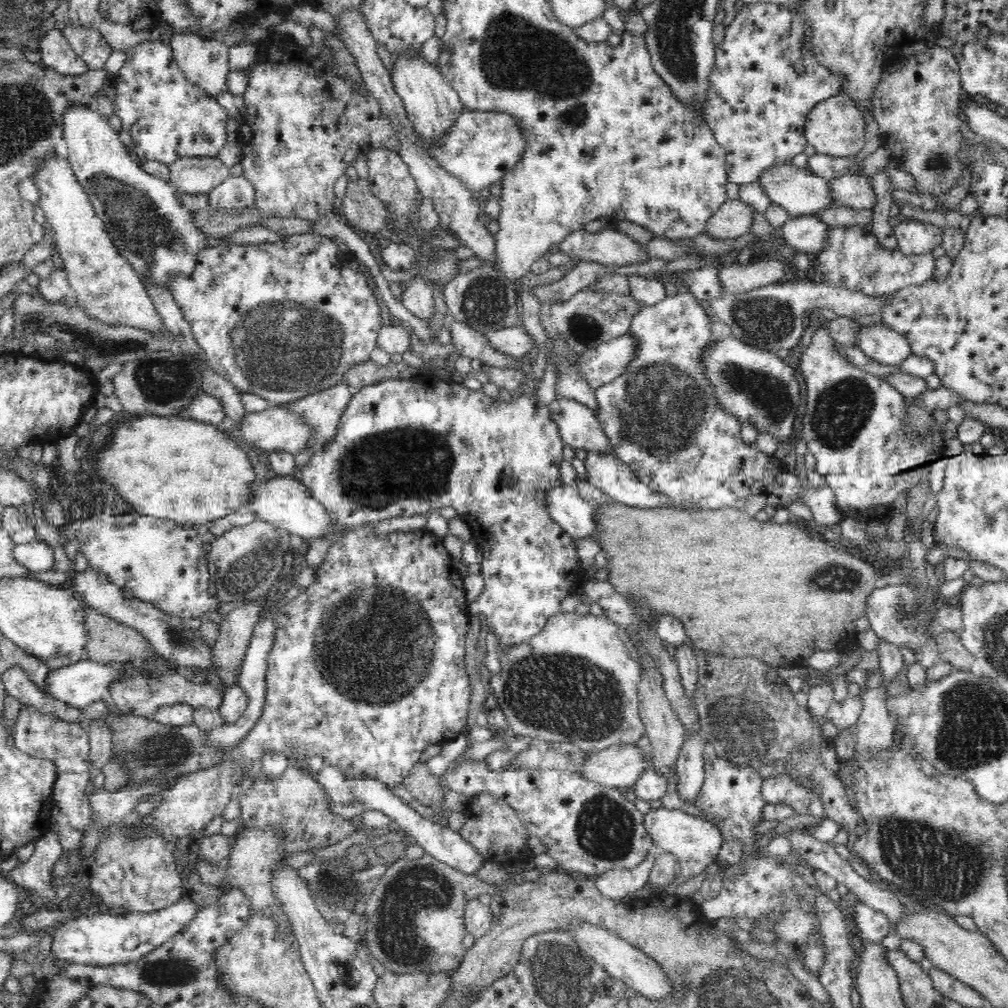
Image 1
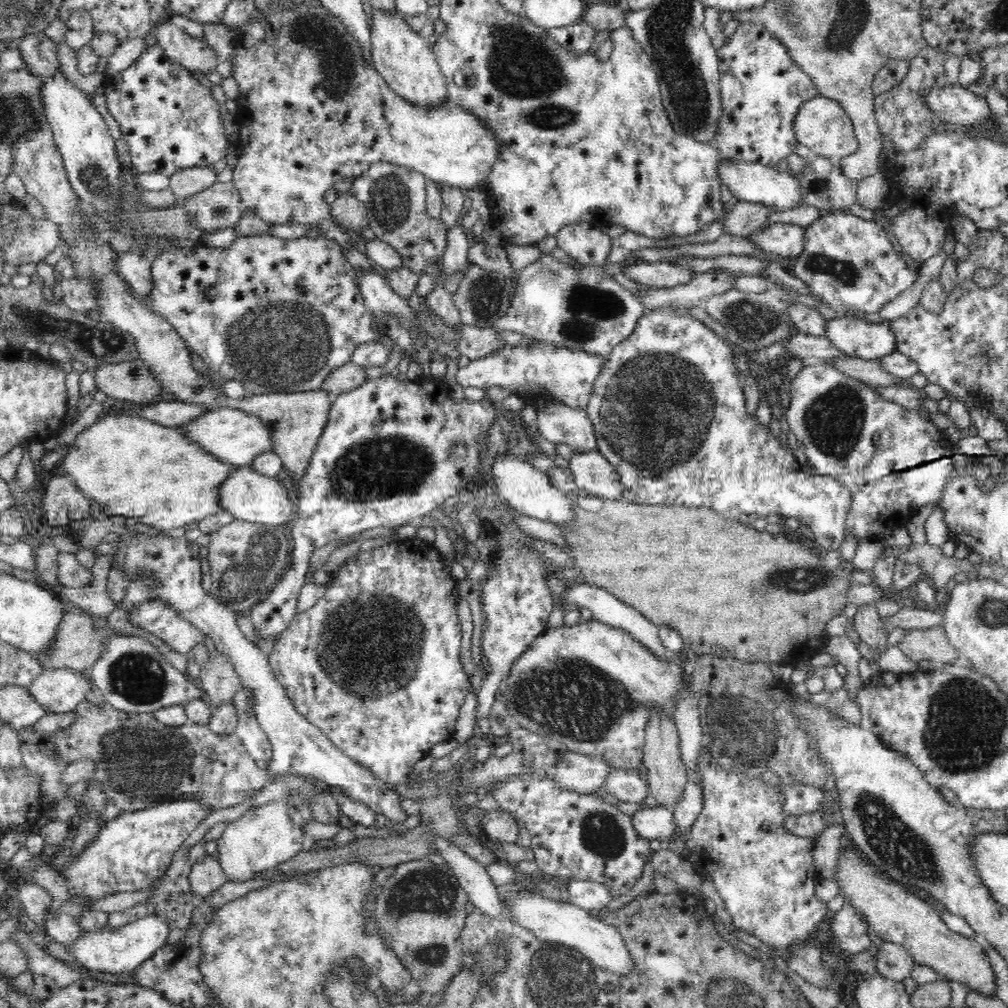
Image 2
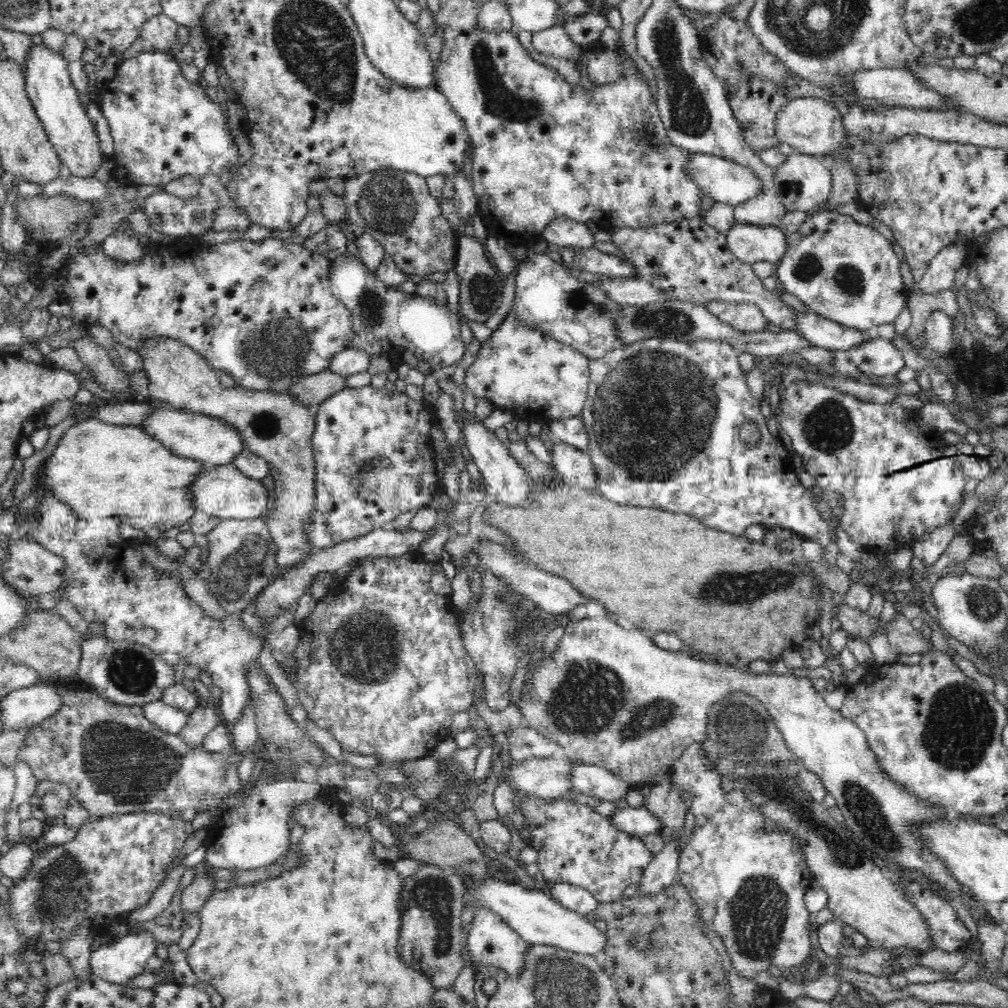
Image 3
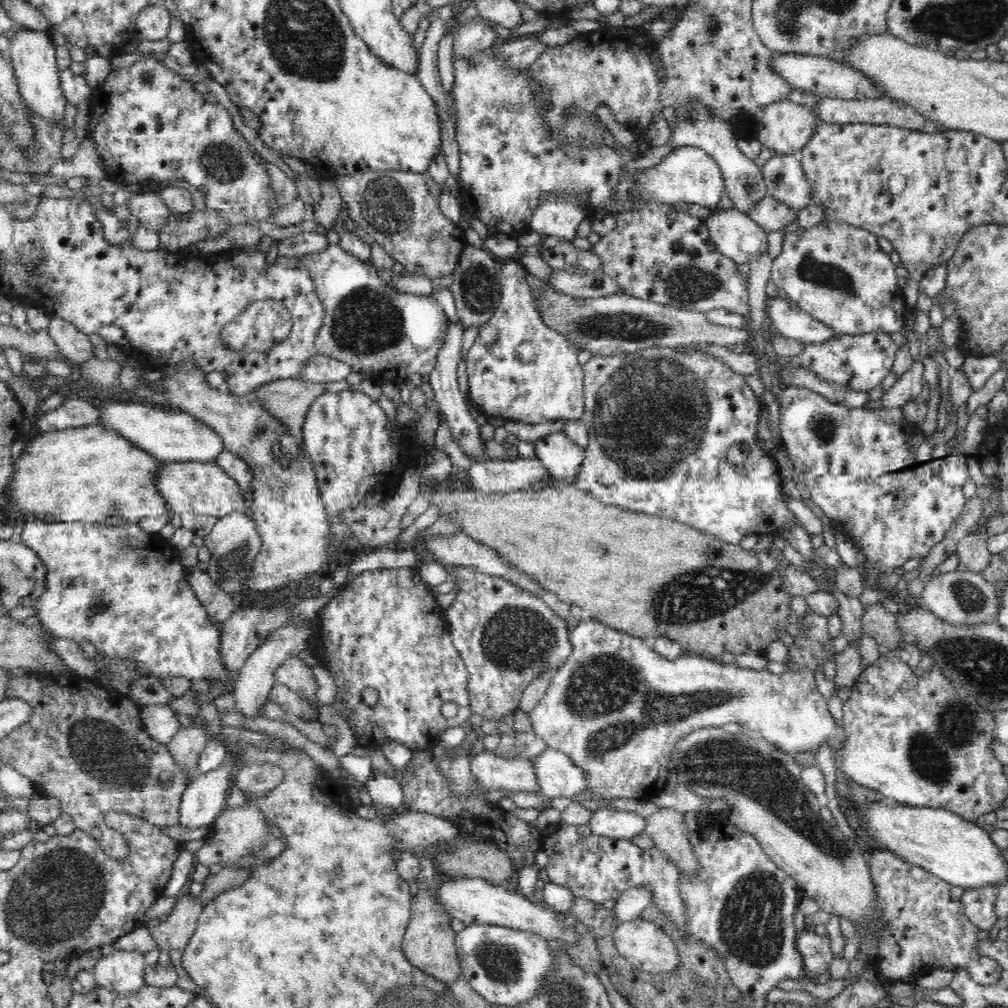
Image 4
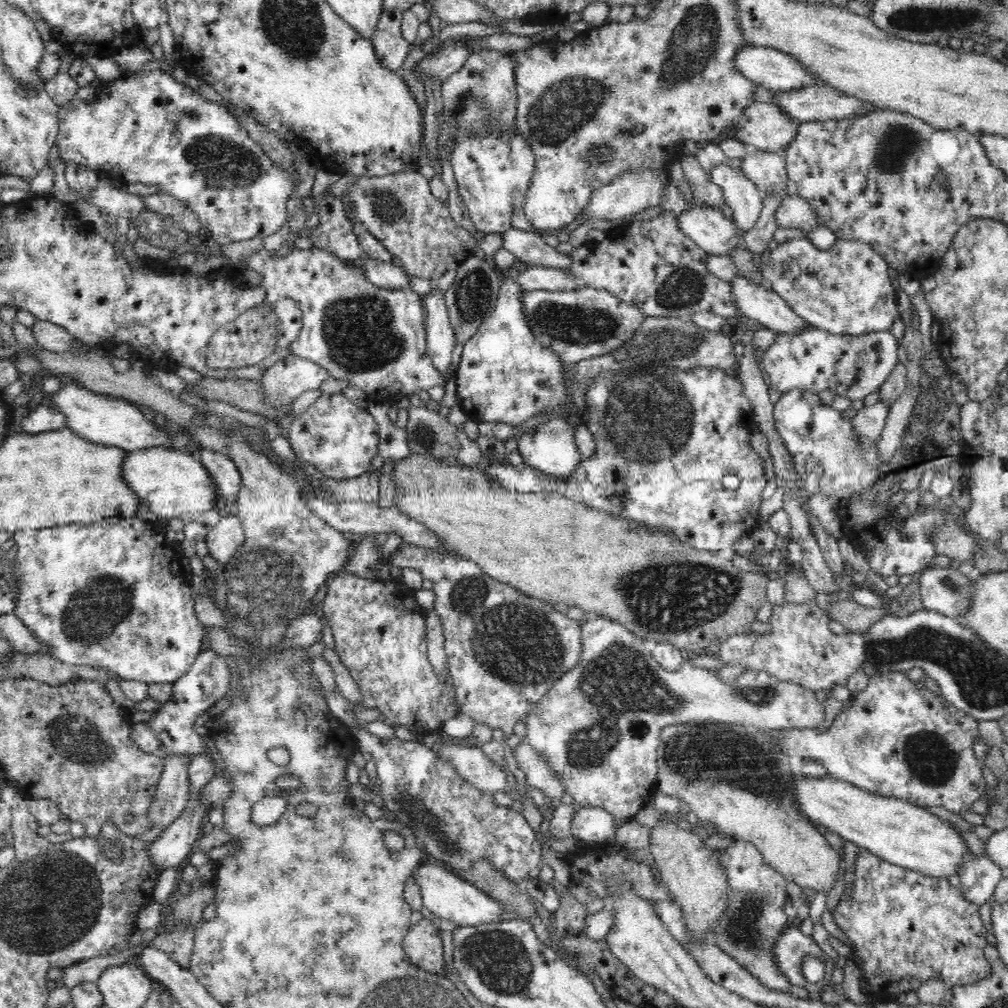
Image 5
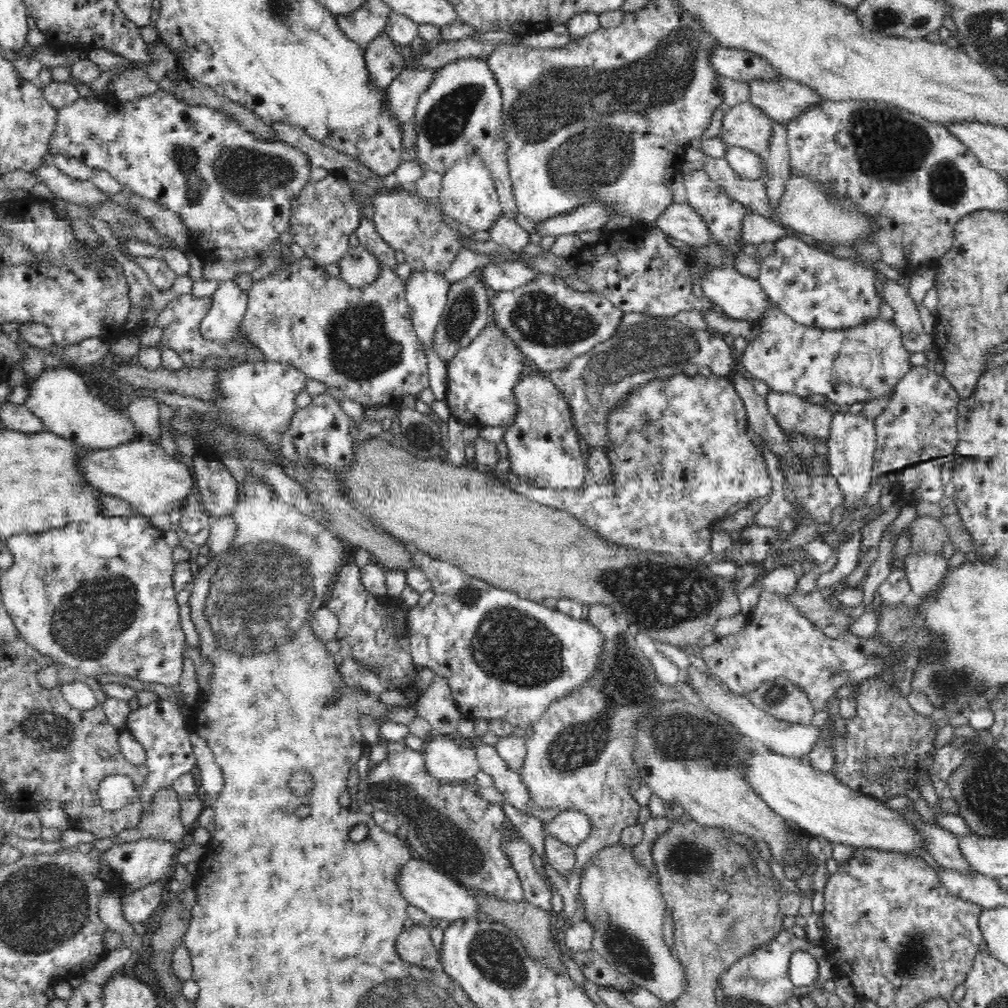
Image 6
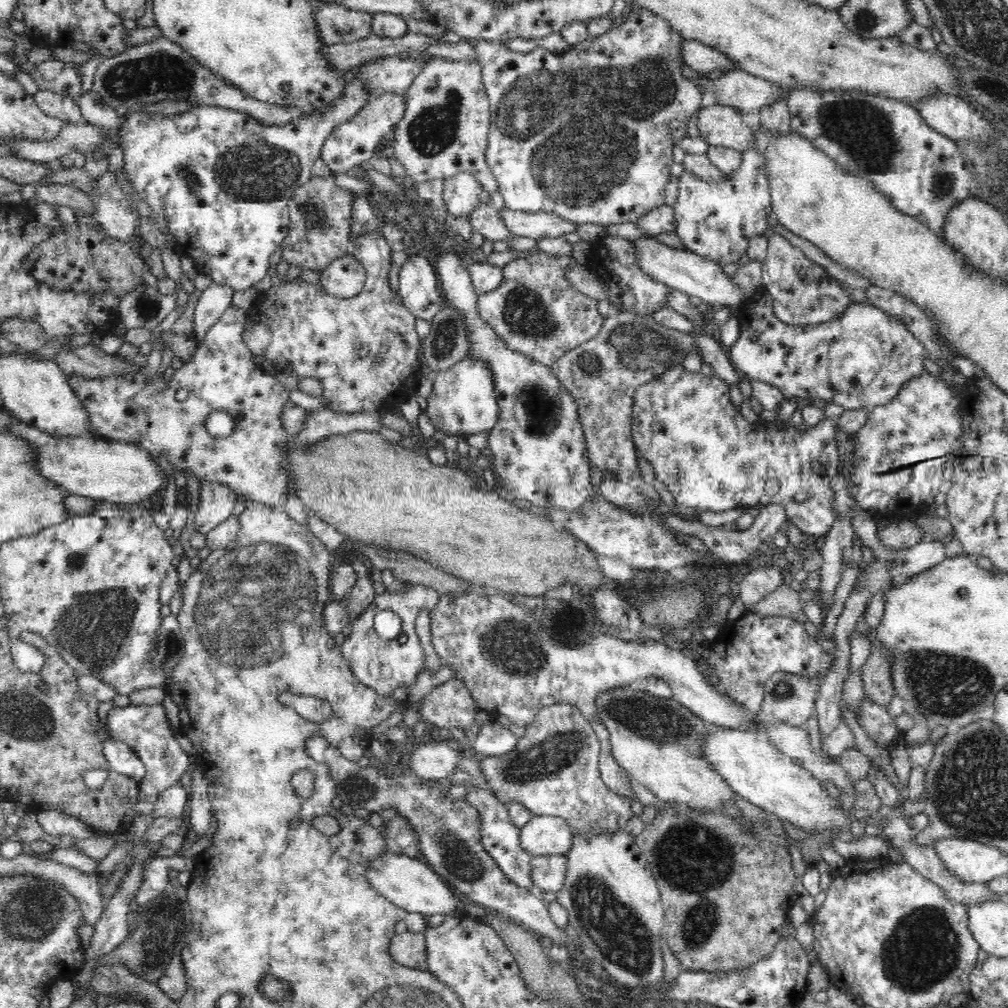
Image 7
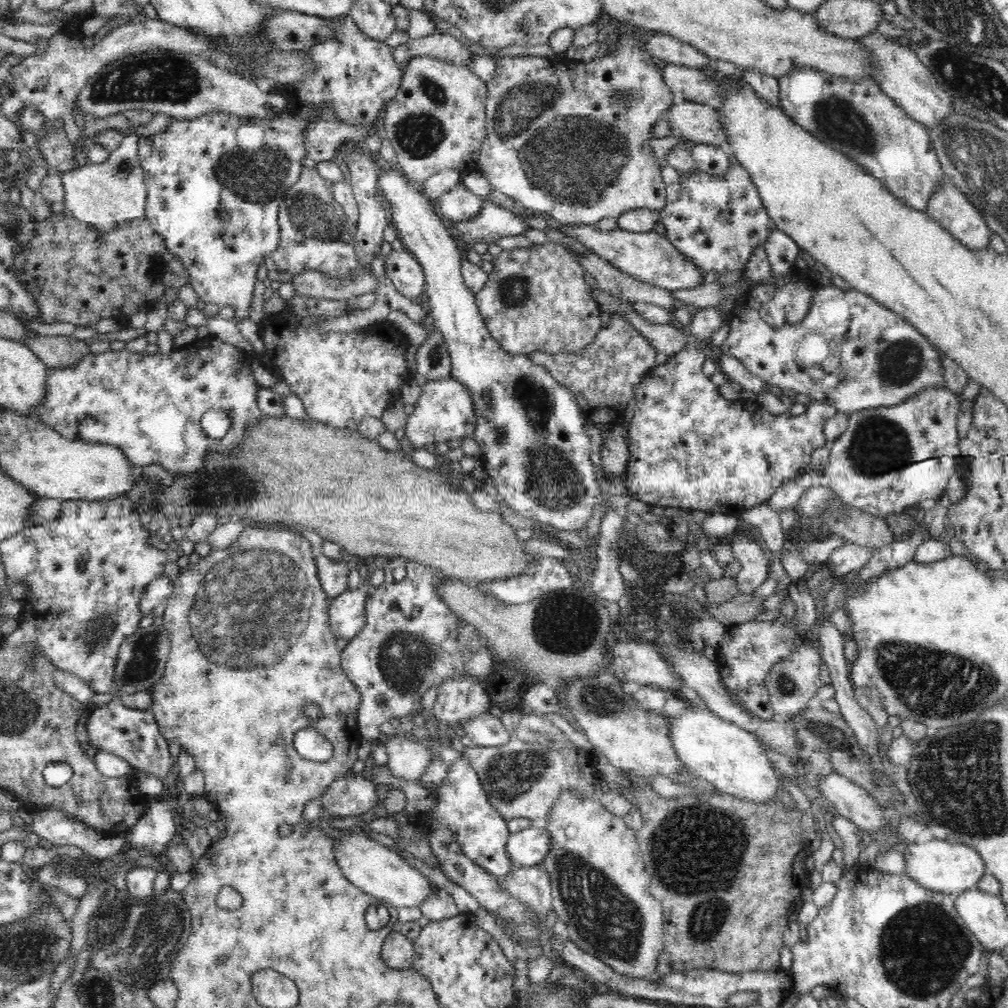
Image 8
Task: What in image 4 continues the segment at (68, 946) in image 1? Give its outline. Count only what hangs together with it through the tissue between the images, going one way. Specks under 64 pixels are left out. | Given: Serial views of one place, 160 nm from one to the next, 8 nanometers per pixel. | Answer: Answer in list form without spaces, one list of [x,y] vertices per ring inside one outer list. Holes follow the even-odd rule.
[[[106,951],[95,964],[95,981],[98,987],[127,997],[145,985],[147,965],[140,951]]]

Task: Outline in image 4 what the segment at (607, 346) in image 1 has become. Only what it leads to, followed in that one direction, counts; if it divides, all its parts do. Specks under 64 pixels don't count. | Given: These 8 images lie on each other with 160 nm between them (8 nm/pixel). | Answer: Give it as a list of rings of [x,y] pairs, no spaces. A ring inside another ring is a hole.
[[[518,257],[516,259],[510,260],[501,266],[501,271],[499,271],[499,281],[500,281],[500,292],[501,298],[496,308],[496,312],[492,314],[492,318],[486,322],[486,324],[481,325],[478,330],[478,335],[475,338],[472,346],[469,348],[466,355],[466,367],[467,367],[467,376],[468,376],[468,385],[469,385],[469,400],[473,407],[475,407],[481,414],[483,414],[487,419],[496,418],[496,419],[506,419],[510,421],[524,421],[524,422],[539,422],[546,420],[567,420],[575,421],[582,418],[584,412],[584,371],[583,366],[579,364],[579,357],[577,356],[577,350],[568,343],[568,339],[564,336],[558,334],[558,332],[550,329],[550,327],[542,323],[542,317],[538,312],[535,298],[533,295],[533,290],[530,288],[528,279],[527,279],[527,270],[519,262]],[[524,342],[530,342],[533,347],[533,359],[530,362],[522,362],[516,353],[518,347]]]

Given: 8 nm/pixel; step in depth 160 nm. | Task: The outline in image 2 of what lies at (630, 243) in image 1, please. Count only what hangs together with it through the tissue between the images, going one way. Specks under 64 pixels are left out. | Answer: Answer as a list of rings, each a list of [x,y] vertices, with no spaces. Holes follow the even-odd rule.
[[[596,224],[567,225],[555,238],[557,247],[562,248],[573,261],[582,265],[603,264],[612,248],[612,238],[601,232]]]

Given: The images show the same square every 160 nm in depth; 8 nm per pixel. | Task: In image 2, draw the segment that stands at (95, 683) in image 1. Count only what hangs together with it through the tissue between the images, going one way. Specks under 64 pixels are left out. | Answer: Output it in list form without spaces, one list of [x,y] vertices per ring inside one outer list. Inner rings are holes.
[[[46,669],[40,673],[26,690],[47,713],[66,713],[74,711],[79,703],[86,701],[92,686],[90,680],[72,669]]]

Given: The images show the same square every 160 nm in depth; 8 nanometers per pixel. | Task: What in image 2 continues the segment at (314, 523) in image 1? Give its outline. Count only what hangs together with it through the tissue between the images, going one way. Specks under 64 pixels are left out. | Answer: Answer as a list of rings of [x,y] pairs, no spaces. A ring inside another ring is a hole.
[[[250,465],[235,467],[228,474],[228,478],[218,486],[218,495],[220,495],[218,500],[220,510],[232,514],[236,520],[271,526],[282,524],[289,529],[298,516],[297,504],[290,500],[284,485],[275,477],[252,470]]]

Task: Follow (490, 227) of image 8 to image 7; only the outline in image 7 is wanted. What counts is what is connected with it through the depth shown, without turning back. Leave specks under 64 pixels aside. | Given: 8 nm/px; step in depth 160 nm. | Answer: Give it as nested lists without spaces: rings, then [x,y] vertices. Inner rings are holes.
[[[502,206],[499,211],[504,225],[513,237],[558,238],[574,233],[575,225],[546,212],[521,212]]]

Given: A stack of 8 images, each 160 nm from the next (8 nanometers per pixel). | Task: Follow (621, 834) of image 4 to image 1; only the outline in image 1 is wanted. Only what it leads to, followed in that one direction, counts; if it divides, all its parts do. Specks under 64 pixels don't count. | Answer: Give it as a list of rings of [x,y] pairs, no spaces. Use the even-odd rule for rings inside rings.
[[[663,806],[650,809],[644,815],[644,828],[652,837],[655,849],[671,853],[678,859],[678,883],[698,876],[706,866],[715,861],[723,844],[722,833],[716,825],[681,809],[668,809]]]

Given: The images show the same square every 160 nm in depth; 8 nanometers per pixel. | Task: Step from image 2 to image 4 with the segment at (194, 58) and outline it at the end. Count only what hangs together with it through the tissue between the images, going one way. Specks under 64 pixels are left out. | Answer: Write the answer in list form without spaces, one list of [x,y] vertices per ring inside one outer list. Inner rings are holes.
[[[161,3],[152,4],[142,8],[136,20],[136,40],[162,40],[170,28],[170,14]]]

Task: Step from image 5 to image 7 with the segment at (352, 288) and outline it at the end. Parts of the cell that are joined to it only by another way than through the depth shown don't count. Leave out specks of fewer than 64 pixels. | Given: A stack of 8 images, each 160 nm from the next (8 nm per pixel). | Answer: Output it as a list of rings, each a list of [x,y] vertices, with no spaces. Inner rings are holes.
[[[381,227],[373,229],[372,231],[366,230],[363,234],[356,236],[354,241],[354,250],[352,256],[358,259],[362,263],[366,273],[365,285],[363,286],[362,292],[358,293],[358,296],[350,297],[349,299],[343,299],[342,297],[334,297],[324,291],[320,287],[320,283],[317,284],[305,284],[296,283],[292,281],[286,285],[279,285],[271,287],[271,289],[257,299],[253,303],[251,309],[247,312],[247,326],[249,329],[243,333],[243,339],[246,341],[247,347],[252,351],[252,354],[262,356],[266,361],[270,362],[279,371],[290,370],[294,372],[298,377],[302,378],[315,378],[322,385],[322,392],[319,396],[324,409],[328,409],[334,412],[340,413],[378,413],[386,412],[389,413],[395,407],[400,407],[402,402],[406,400],[410,395],[414,395],[417,392],[418,383],[420,377],[423,376],[421,362],[416,358],[416,352],[418,352],[419,337],[416,333],[416,327],[414,323],[417,318],[414,313],[411,313],[404,305],[401,297],[392,293],[390,289],[390,282],[388,281],[388,270],[390,270],[390,258],[391,249],[390,242],[384,237]]]

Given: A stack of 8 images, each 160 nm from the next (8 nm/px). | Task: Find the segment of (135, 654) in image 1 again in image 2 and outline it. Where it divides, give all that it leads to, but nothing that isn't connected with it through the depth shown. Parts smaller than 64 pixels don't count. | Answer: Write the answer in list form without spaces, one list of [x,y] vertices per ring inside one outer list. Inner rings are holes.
[[[74,609],[66,612],[65,616],[60,620],[61,624],[59,625],[54,643],[44,651],[32,652],[32,655],[36,656],[36,661],[42,665],[43,670],[66,668],[72,669],[74,672],[82,671],[85,668],[89,669],[98,660],[98,656],[102,654],[102,650],[104,649],[107,636],[114,634],[114,632],[108,629],[96,632],[92,628],[93,619],[90,614]]]

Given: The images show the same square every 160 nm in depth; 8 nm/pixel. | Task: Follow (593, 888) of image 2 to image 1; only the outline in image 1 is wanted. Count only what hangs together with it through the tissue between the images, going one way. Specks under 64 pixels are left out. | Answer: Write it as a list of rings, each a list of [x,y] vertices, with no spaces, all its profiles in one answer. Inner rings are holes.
[[[657,849],[651,852],[636,868],[633,869],[614,869],[601,874],[594,880],[594,887],[612,900],[623,899],[627,901],[634,894],[643,890],[646,882],[649,881],[649,874],[654,866]]]

